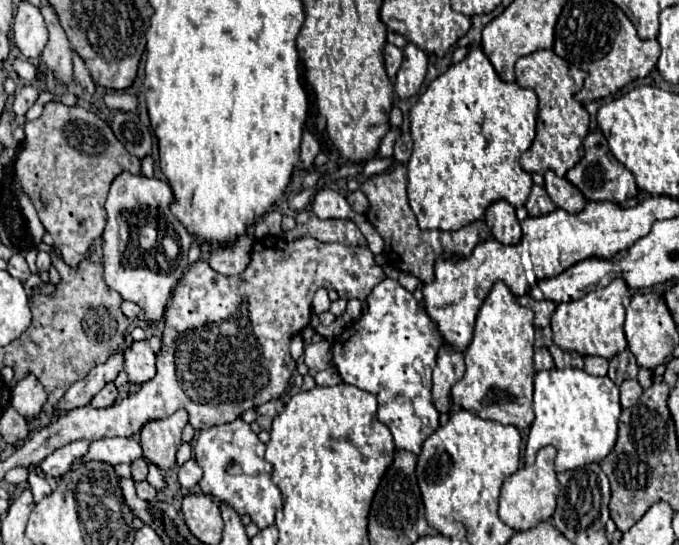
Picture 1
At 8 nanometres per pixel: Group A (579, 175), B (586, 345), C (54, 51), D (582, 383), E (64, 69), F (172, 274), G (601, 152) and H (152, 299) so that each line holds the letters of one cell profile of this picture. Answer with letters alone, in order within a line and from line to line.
A G
B
C E
D
F H

